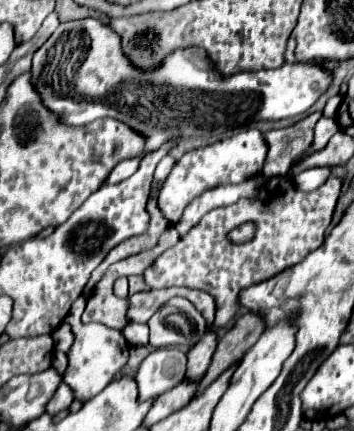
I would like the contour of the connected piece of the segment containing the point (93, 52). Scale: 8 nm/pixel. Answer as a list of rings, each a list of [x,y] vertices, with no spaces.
[[[78,19],[78,21],[60,23],[58,29],[50,35],[50,39],[34,53],[32,83],[42,95],[44,105],[68,125],[86,125],[100,117],[112,117],[136,129],[136,133],[140,133],[146,139],[140,157],[118,163],[108,175],[106,183],[120,183],[138,169],[144,153],[156,151],[158,145],[166,141],[184,141],[192,137],[206,137],[210,141],[218,141],[228,135],[228,129],[236,129],[252,121],[260,119],[278,121],[306,113],[330,85],[330,73],[320,65],[286,63],[278,69],[240,71],[228,79],[220,75],[208,53],[200,47],[176,49],[168,57],[164,57],[164,61],[156,69],[144,71],[130,63],[130,59],[122,51],[120,35],[108,23],[96,19]]]

